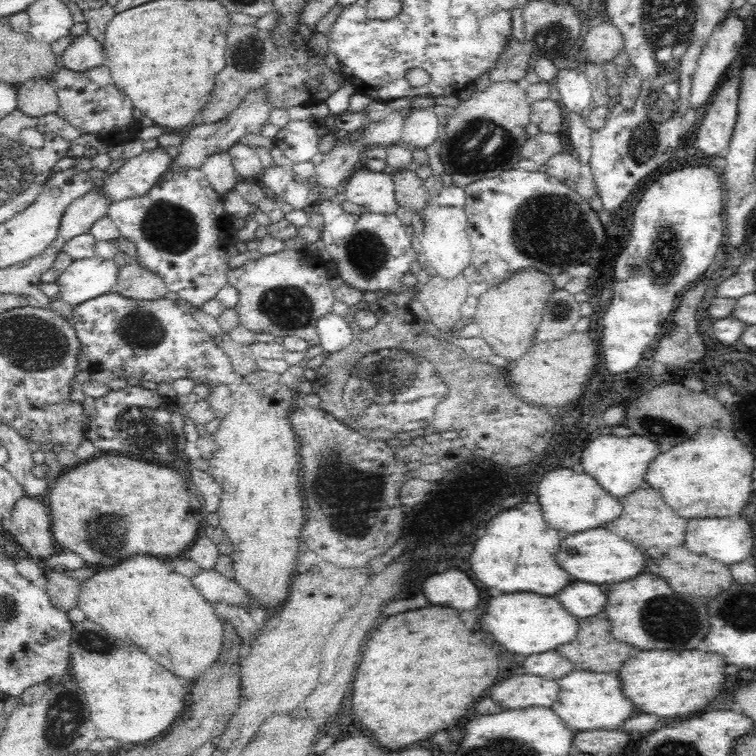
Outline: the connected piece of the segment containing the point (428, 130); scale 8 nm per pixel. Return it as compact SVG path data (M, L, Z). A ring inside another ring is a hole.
M432 107L414 109L407 114L399 142L412 149L416 146L425 149L436 140L439 126Z

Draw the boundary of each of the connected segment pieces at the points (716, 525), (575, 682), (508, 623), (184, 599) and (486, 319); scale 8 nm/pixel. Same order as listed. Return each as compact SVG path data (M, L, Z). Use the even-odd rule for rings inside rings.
M698 517L686 522L686 548L696 554L706 554L722 564L736 564L742 560L750 560L754 552L754 530L752 526L734 517Z
M576 670L558 680L560 694L552 704L552 710L568 728L576 731L616 730L634 714L634 706L622 694L619 673Z
M533 592L502 594L488 600L482 616L482 628L488 630L502 646L516 654L542 654L572 642L578 632L576 617L552 596L538 596Z
M132 556L117 561L114 566L100 567L89 579L82 581L78 596L78 606L88 620L98 623L110 636L142 648L142 652L150 654L158 664L184 680L196 680L196 676L208 670L220 656L224 627L214 614L212 604L196 589L191 578L174 572L163 558L151 556Z
M535 268L518 270L498 286L490 286L478 297L478 310L475 310L473 316L474 322L481 328L480 336L498 356L503 356L510 362L518 360L520 356L524 356L524 352L528 352L538 324L542 322L542 312L547 305L548 296L553 292L554 281L550 274L544 274Z

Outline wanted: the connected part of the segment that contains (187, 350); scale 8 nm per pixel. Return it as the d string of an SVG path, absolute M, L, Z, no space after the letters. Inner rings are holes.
M114 292L96 296L77 304L72 311L74 326L81 344L81 350L102 370L110 370L118 378L138 378L140 381L154 383L172 383L179 378L191 378L196 383L217 386L233 386L242 381L234 369L228 355L216 344L214 338L194 319L190 305L178 306L176 301L166 297L158 300L134 300Z

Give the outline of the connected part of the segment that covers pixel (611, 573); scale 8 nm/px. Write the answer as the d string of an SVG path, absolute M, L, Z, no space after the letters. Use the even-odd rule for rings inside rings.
M594 527L585 532L568 536L560 542L562 548L558 552L558 564L578 581L605 586L608 584L630 580L644 572L646 556L628 540L618 538L618 535L608 532L604 527ZM572 548L572 554L570 554Z

